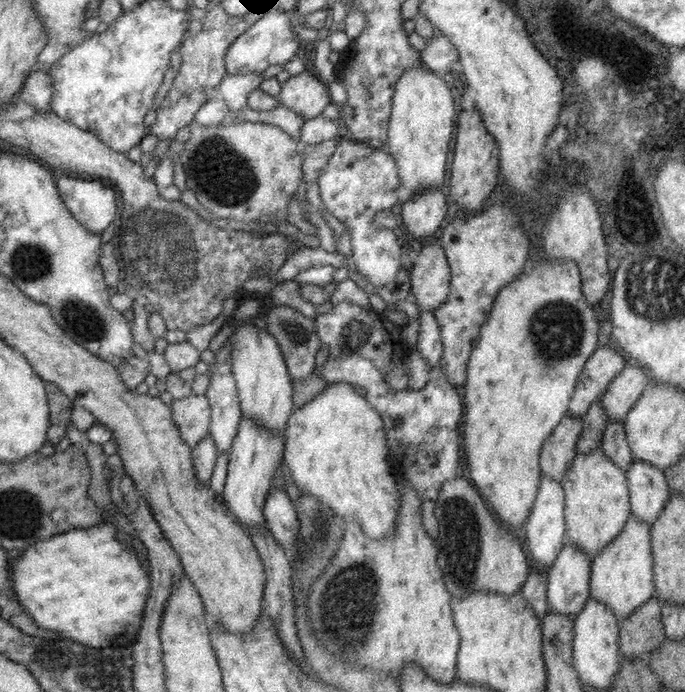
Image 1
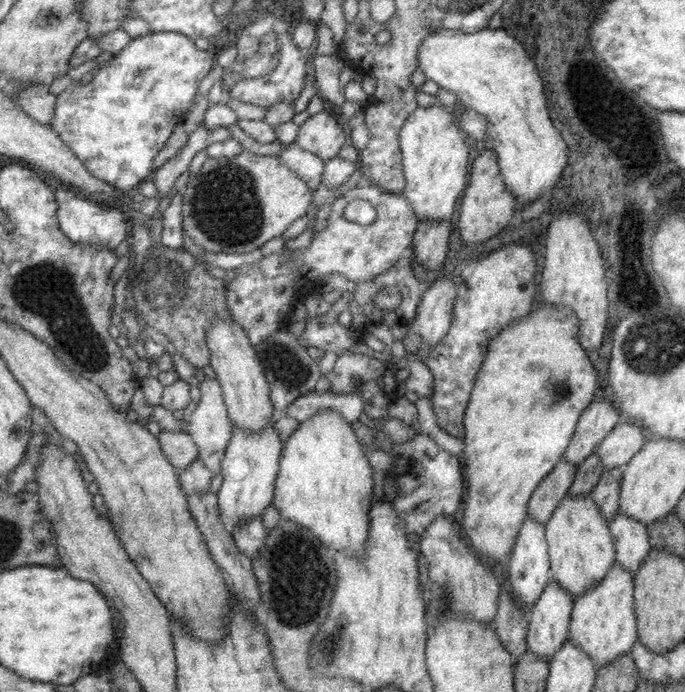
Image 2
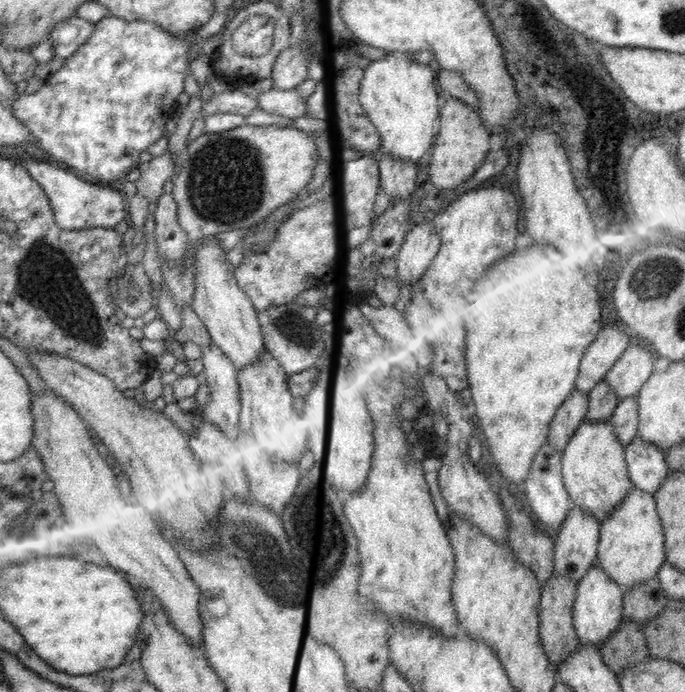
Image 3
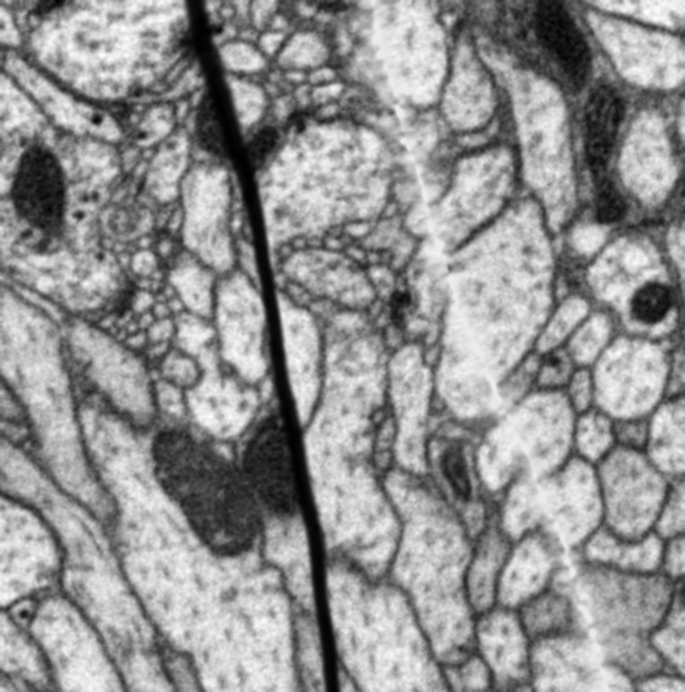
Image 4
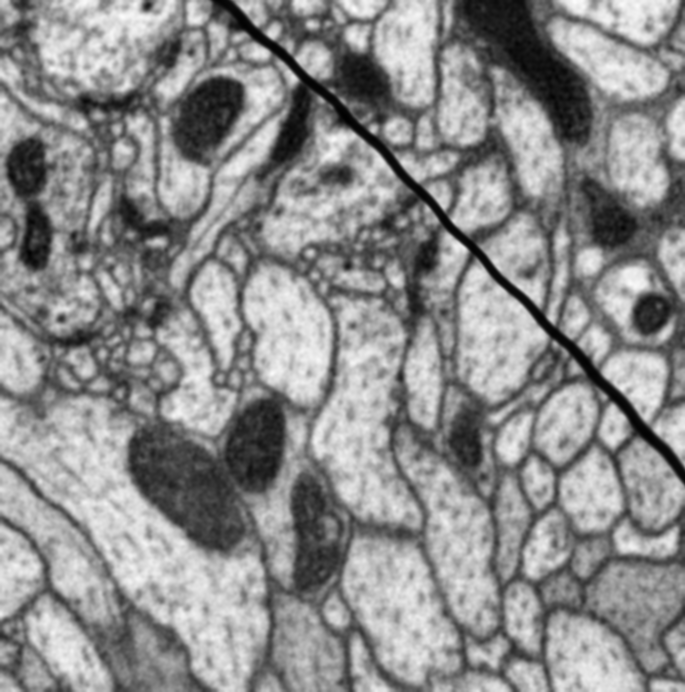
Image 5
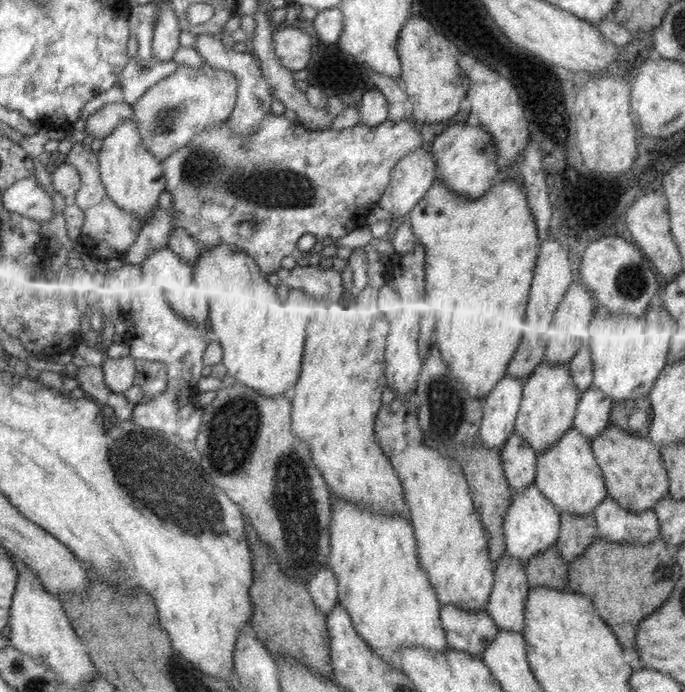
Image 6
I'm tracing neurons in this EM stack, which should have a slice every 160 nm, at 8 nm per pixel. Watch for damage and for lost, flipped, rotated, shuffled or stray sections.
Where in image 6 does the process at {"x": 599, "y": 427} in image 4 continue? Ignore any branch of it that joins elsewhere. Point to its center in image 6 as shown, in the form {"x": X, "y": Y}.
{"x": 593, "y": 411}

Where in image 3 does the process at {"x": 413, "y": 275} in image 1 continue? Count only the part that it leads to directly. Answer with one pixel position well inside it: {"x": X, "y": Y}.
{"x": 421, "y": 241}

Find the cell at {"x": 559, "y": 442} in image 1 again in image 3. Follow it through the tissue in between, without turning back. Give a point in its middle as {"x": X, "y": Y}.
{"x": 574, "y": 411}

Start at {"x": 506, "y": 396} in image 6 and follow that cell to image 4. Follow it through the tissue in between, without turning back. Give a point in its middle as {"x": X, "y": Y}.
{"x": 495, "y": 459}

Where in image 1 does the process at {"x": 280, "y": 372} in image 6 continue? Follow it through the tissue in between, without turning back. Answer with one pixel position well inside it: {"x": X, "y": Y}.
{"x": 335, "y": 446}

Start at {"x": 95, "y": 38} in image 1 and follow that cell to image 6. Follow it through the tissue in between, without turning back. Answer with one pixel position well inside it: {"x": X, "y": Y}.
{"x": 48, "y": 42}

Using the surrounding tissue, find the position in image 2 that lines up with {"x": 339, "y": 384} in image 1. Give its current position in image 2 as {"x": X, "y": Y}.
{"x": 332, "y": 435}

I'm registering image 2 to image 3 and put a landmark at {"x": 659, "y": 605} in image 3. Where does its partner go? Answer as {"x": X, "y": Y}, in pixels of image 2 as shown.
{"x": 627, "y": 664}

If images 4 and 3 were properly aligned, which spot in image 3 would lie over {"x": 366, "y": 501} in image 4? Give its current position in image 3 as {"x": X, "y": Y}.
{"x": 426, "y": 525}

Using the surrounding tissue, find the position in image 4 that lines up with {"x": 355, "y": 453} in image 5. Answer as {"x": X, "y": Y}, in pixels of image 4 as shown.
{"x": 332, "y": 449}

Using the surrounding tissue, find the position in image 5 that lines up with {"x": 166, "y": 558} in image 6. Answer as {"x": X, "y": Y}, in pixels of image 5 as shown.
{"x": 176, "y": 547}

